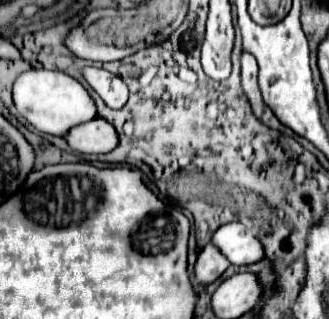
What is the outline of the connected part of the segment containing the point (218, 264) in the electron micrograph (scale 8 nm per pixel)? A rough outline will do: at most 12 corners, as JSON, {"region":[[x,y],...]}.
{"region":[[209,242],[199,252],[195,276],[211,284],[229,260]]}

